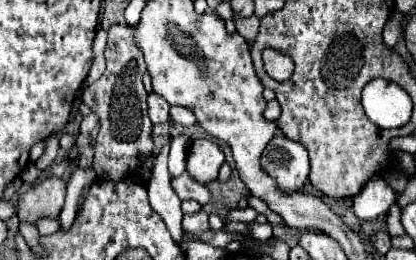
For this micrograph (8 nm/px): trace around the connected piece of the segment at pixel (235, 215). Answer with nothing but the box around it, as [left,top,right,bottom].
[227,206,258,222]

